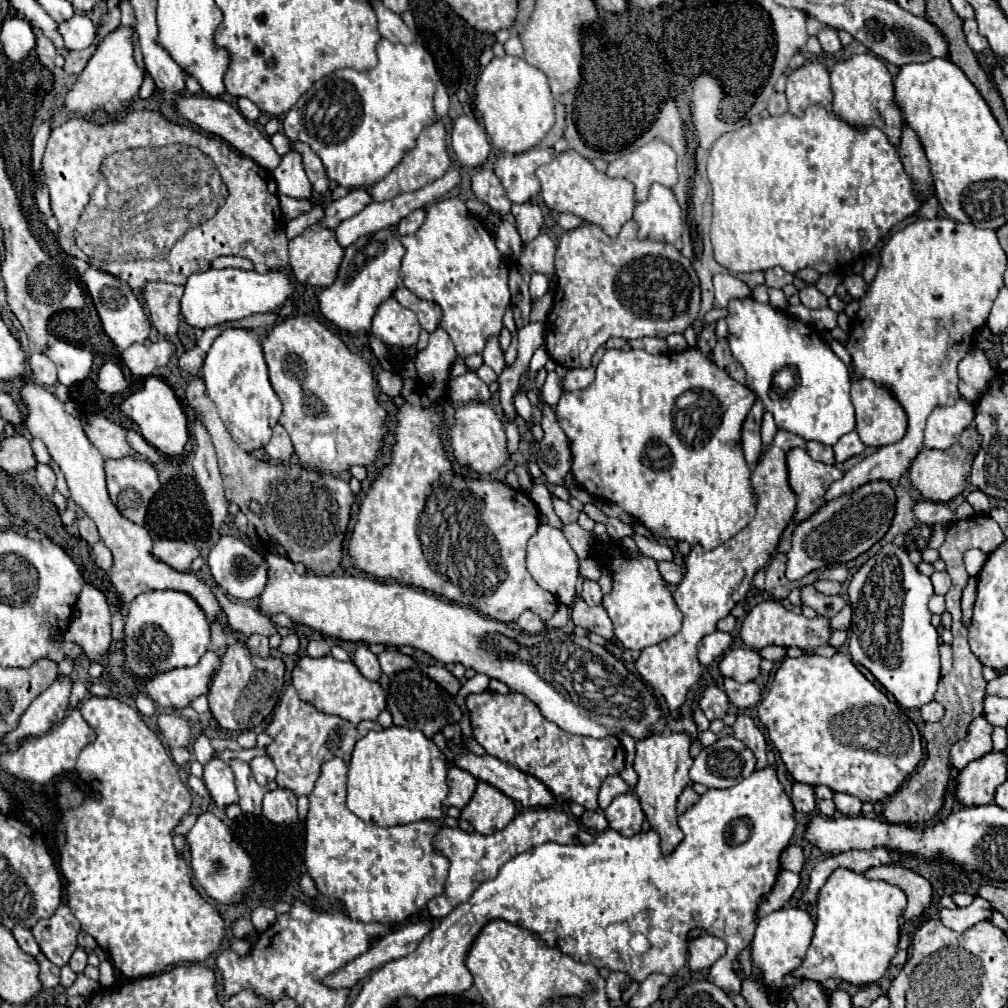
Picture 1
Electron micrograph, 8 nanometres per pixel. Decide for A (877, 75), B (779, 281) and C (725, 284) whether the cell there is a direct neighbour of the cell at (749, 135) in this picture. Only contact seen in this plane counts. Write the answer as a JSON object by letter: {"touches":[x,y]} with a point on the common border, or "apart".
{"A":{"touches":[864,125]},"B":{"touches":[782,269]},"C":{"touches":[732,272]}}

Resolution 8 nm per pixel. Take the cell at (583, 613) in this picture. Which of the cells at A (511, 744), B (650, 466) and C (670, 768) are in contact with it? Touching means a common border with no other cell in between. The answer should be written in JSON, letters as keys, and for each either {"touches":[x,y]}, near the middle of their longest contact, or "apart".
{"A":"apart","B":"apart","C":"apart"}

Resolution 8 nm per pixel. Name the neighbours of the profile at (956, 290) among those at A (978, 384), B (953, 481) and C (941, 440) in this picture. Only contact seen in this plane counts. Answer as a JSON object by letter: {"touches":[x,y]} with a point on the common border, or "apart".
{"A":{"touches":[957,367]},"B":{"touches":[914,458]},"C":{"touches":[930,414]}}

